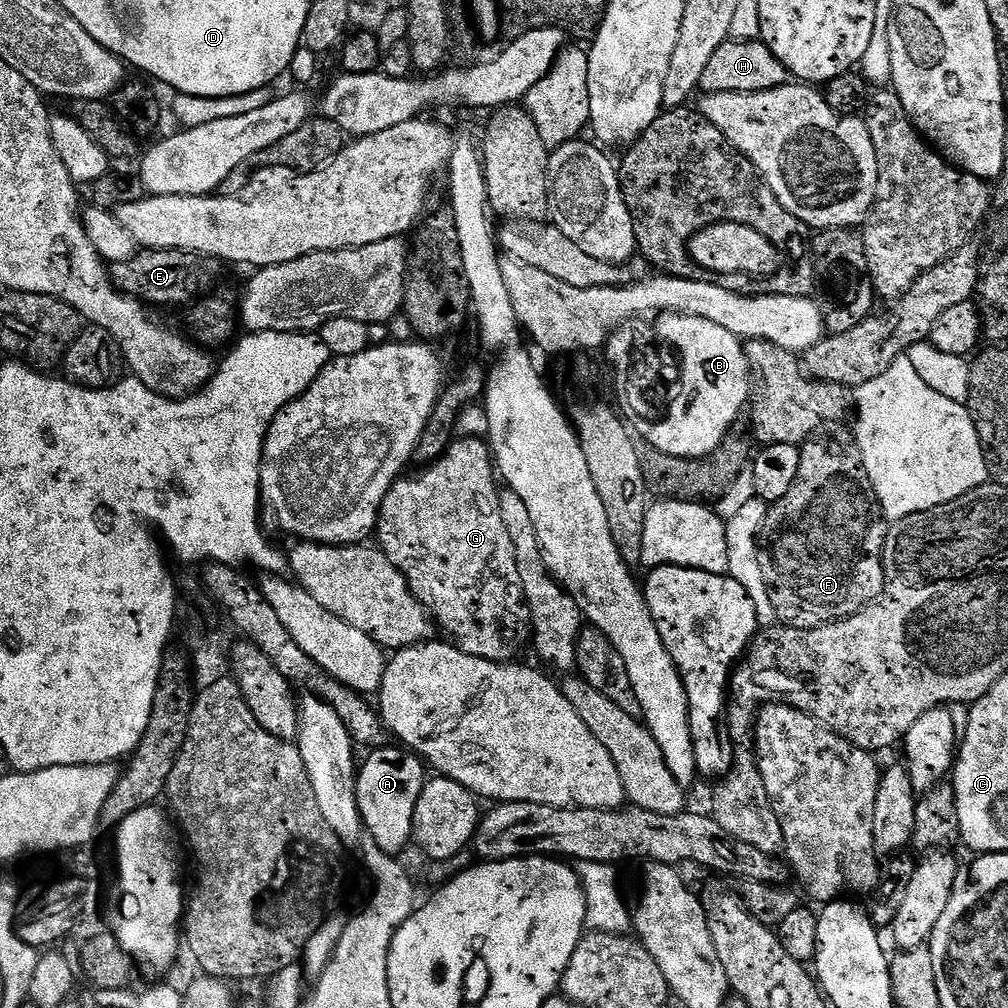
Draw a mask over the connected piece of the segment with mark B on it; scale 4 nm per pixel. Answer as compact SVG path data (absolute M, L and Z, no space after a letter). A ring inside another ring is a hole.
M666 312L655 317L660 324L660 332L664 332L664 336L668 336L668 340L676 340L676 344L680 344L680 348L684 348L684 360L688 360L688 372L684 372L684 392L680 392L680 404L676 404L676 412L672 412L672 420L668 420L668 424L660 424L660 428L644 428L645 441L652 443L651 447L657 452L664 452L667 456L686 456L695 458L697 456L705 456L710 454L722 442L722 438L728 432L729 428L737 423L736 415L740 411L745 411L746 405L750 400L750 377L748 374L748 363L746 362L746 354L744 353L744 344L739 336L730 334L730 330L722 330L722 326L718 326L718 322L706 322L706 318L694 318L693 316L683 316L677 312Z

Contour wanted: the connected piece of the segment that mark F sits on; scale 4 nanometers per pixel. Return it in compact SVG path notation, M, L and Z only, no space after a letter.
M817 434L804 441L800 448L798 478L794 478L794 486L790 486L790 494L786 494L786 498L782 498L769 507L764 523L760 525L754 562L762 570L766 604L776 611L776 616L780 619L777 621L786 628L817 628L823 624L831 624L833 620L844 620L847 616L856 615L869 604L879 600L884 594L884 539L889 525L884 519L884 511L881 510L880 503L876 501L872 483L864 469L864 463L860 457L860 447L857 446L855 439L848 437L847 440L844 436L824 435Z

